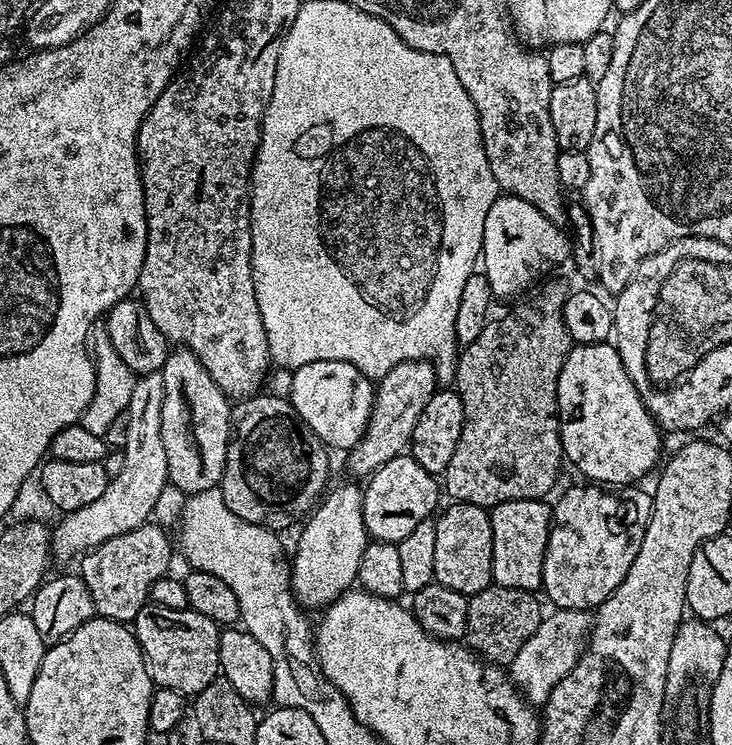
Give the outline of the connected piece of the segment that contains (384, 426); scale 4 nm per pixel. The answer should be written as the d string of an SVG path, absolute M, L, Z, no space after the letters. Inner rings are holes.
M407 360L379 377L366 430L347 453L349 470L356 476L367 478L386 462L390 462L390 458L401 455L411 445L418 414L422 414L426 402L430 402L437 391L436 370L426 360Z

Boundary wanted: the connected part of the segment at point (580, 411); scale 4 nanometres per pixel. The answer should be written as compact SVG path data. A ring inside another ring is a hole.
M615 343L569 348L562 374L558 374L558 410L564 459L589 476L589 481L600 486L632 486L655 466L662 432L626 374Z

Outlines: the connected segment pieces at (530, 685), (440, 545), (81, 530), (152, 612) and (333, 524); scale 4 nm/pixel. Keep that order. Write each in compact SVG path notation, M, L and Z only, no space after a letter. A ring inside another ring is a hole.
M556 608L549 616L547 613L541 619L530 642L518 650L510 665L510 679L524 693L529 704L543 706L550 698L554 686L558 686L558 682L562 682L562 678L574 670L578 658L584 652L584 645L588 642L593 619L593 613L582 608Z
M452 502L449 505L444 513L441 511L435 517L435 583L446 586L450 590L458 590L458 594L470 597L486 590L494 583L492 578L492 555L494 554L492 518L487 508L459 502Z
M163 371L143 373L130 394L121 468L109 479L102 498L59 517L60 525L51 529L52 556L55 559L75 561L102 542L126 534L153 519L158 494L169 485L166 446L162 446L162 398L166 398Z
M149 602L136 615L134 631L156 688L178 690L186 698L192 698L221 675L219 636L222 628L206 618L206 614L198 614L189 607L170 610Z
M340 484L333 492L331 489L299 529L296 553L290 556L292 594L297 605L305 609L323 609L357 583L362 550L366 550L370 537L362 514L364 494L361 485L356 484Z

